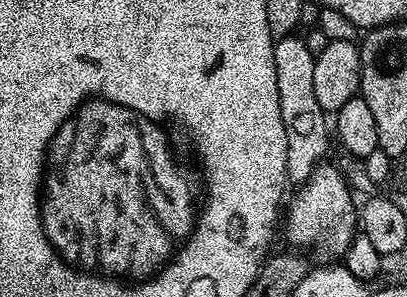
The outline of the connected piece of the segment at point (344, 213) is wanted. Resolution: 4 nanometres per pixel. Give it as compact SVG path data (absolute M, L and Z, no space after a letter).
M329 164L318 165L296 190L297 194L290 201L288 198L287 208L283 213L283 225L285 221L285 237L294 250L309 251L307 249L311 248L314 258L341 259L358 232L359 209L355 201L353 205L355 197L342 170L337 165Z

